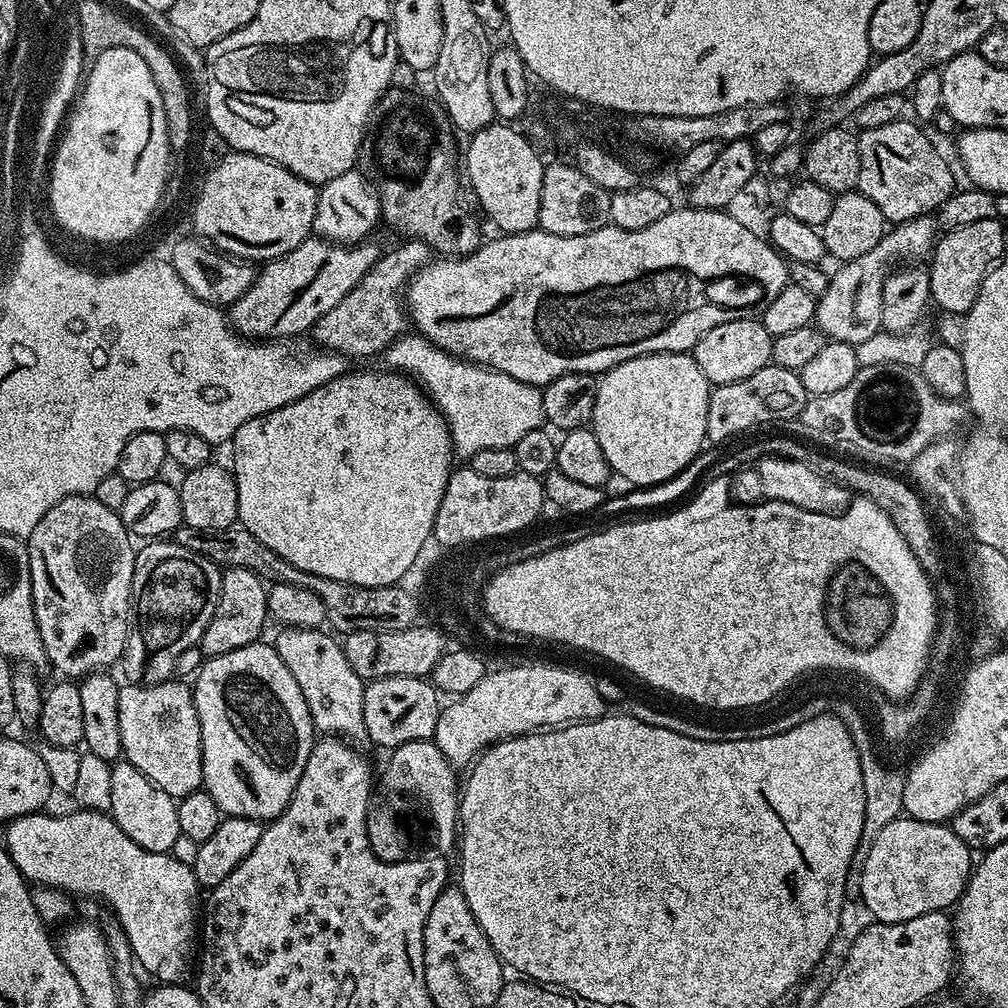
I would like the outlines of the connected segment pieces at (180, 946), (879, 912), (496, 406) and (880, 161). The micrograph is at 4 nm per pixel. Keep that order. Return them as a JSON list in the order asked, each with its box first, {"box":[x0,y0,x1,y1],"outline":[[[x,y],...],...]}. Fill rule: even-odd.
[{"box":[3,810,202,985],"outline":[[[75,810],[76,812],[68,812],[65,816],[44,816],[43,811],[34,812],[31,816],[20,816],[16,820],[7,821],[4,832],[3,847],[7,848],[10,858],[14,862],[14,866],[18,866],[18,870],[24,875],[24,879],[36,886],[45,888],[59,888],[62,892],[67,892],[69,897],[76,896],[93,896],[96,900],[105,900],[114,911],[114,919],[122,926],[122,930],[126,934],[130,942],[130,948],[135,960],[141,969],[144,968],[152,976],[157,976],[160,984],[182,984],[187,985],[194,976],[194,957],[198,952],[198,904],[196,908],[196,899],[202,896],[202,889],[196,882],[196,876],[192,873],[192,865],[178,862],[171,854],[167,852],[151,852],[150,850],[142,850],[142,846],[138,846],[138,842],[130,842],[130,838],[126,838],[126,834],[122,834],[122,830],[118,826],[118,822],[112,820],[108,812],[93,812],[87,810]]]},{"box":[859,818,973,924],"outline":[[[897,818],[882,826],[882,830],[878,830],[878,838],[874,838],[870,854],[866,854],[859,899],[870,910],[873,921],[901,924],[910,918],[922,918],[922,914],[951,909],[964,892],[973,867],[973,849],[968,848],[966,842],[962,842],[962,838],[958,838],[958,834],[954,834],[954,830],[947,823],[935,824],[911,818]]]},{"box":[387,334,545,458],"outline":[[[404,334],[388,349],[387,367],[415,378],[452,430],[457,457],[470,458],[478,450],[512,448],[530,431],[545,423],[543,391],[537,385],[518,382],[505,372],[494,372],[483,364],[471,364],[434,346],[422,335]]]},{"box":[858,118,958,222],"outline":[[[905,118],[898,122],[890,122],[890,126],[865,128],[858,136],[858,150],[860,151],[860,183],[858,190],[878,210],[882,210],[885,221],[903,222],[913,220],[919,216],[935,213],[957,191],[958,183],[952,177],[952,168],[944,161],[944,156],[932,145],[932,140],[923,132],[919,123]]]}]

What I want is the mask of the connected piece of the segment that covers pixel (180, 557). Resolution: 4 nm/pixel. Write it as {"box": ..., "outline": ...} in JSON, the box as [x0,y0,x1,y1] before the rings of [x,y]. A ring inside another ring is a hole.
{"box":[132,538,221,682],"outline":[[[156,538],[136,553],[134,578],[132,579],[132,602],[134,620],[140,623],[140,640],[144,643],[144,652],[148,655],[148,665],[144,672],[149,681],[159,682],[173,679],[176,663],[187,648],[195,649],[202,634],[215,614],[220,601],[221,569],[210,562],[201,552],[186,550],[186,546],[176,543],[172,538]]]}

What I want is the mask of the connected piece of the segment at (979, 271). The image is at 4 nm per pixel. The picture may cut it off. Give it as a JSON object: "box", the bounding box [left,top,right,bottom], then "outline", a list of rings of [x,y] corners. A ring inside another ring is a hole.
{"box":[927,220,1006,314],"outline":[[[983,220],[982,222],[970,222],[970,226],[958,226],[958,230],[944,232],[937,239],[931,253],[930,261],[927,265],[928,277],[930,278],[930,290],[932,291],[931,303],[937,304],[940,312],[959,312],[967,314],[974,306],[974,302],[980,293],[980,287],[989,272],[1000,263],[1006,255],[1004,248],[1004,227],[999,220]]]}

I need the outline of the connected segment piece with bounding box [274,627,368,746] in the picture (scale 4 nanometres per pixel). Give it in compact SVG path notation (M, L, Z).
M281 627L279 631L274 639L276 653L286 662L286 670L294 674L294 682L298 682L302 698L306 698L313 729L320 734L339 736L356 746L363 745L368 740L364 725L366 681L354 674L354 666L350 666L341 641L320 628Z

